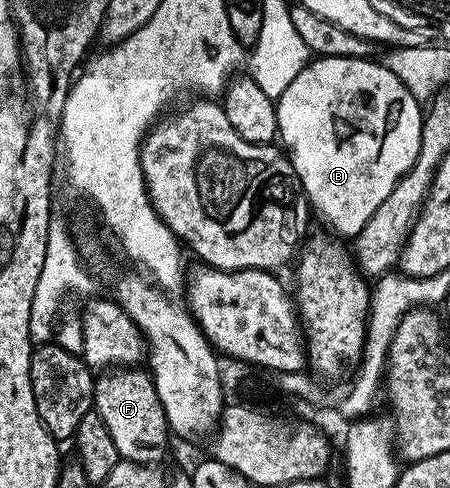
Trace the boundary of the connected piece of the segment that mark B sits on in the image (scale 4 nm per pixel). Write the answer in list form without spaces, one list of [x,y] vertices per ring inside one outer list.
[[[348,57],[315,58],[307,63],[304,70],[296,73],[296,77],[276,99],[278,139],[281,146],[288,156],[290,164],[294,166],[294,171],[298,175],[298,181],[305,198],[306,195],[310,198],[310,203],[314,206],[315,213],[335,231],[335,233],[333,232],[335,236],[347,235],[347,237],[353,237],[360,233],[360,229],[364,229],[364,225],[368,225],[372,213],[376,213],[376,209],[380,209],[380,205],[384,205],[388,193],[392,193],[392,189],[402,180],[406,170],[416,161],[418,150],[420,149],[424,111],[421,106],[418,108],[419,100],[402,84],[400,77],[396,77],[396,73],[392,73],[381,62],[373,63],[374,61],[370,57],[364,59],[349,59]]]

